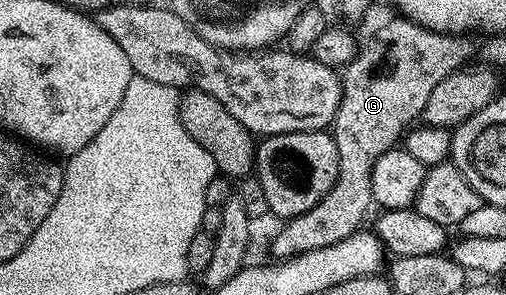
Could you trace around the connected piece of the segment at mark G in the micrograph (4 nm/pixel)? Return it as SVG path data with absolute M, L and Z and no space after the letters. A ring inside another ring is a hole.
M402 16L388 21L365 40L341 77L341 102L332 125L338 155L336 182L312 210L283 223L286 225L274 236L275 257L320 250L320 246L340 242L363 227L362 219L372 208L372 170L376 162L421 117L436 86L465 65L474 50L467 40L460 34L428 31Z

